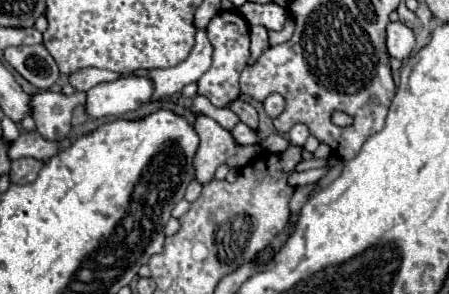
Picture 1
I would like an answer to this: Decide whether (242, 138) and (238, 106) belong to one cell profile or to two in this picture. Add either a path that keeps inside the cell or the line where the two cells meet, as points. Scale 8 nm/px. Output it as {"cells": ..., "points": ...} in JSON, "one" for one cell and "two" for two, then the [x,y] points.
{"cells":"two","points":[[240,121],[244,122],[245,124],[247,124],[247,126],[249,126],[249,128],[252,128],[254,131],[257,132]]}

